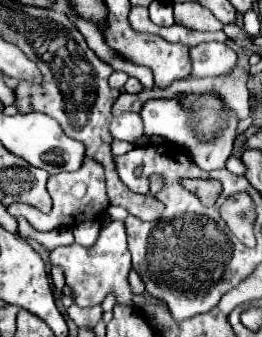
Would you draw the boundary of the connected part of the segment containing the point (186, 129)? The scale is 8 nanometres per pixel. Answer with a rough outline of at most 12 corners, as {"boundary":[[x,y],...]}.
{"boundary":[[149,99],[141,117],[149,137],[183,147],[203,169],[223,169],[239,117],[225,109],[225,129],[195,131],[195,111],[179,99]]}

